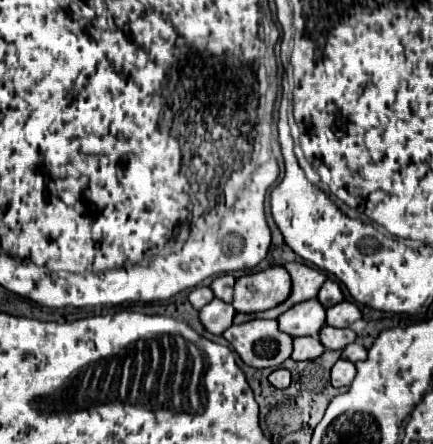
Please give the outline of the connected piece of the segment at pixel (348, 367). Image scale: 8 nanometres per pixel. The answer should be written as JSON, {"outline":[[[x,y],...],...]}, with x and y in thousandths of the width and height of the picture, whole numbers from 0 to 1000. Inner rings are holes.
{"outline":[[[781,809],[776,822],[767,827],[767,867],[771,872],[804,872],[818,849],[822,849],[822,827],[808,813]]]}

